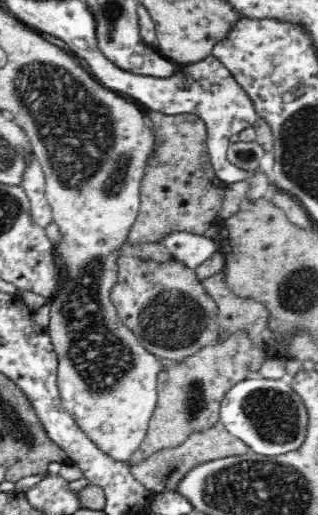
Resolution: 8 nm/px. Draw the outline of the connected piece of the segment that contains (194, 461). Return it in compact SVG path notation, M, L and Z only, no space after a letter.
M220 422L214 423L211 427L202 430L193 430L179 445L168 448L161 448L148 454L138 462L130 465L130 470L135 479L153 493L163 493L177 489L177 485L183 481L184 477L193 469L209 461L223 459L236 455L246 454L248 447L240 440L236 440L224 428Z

